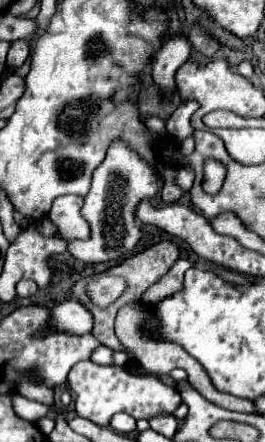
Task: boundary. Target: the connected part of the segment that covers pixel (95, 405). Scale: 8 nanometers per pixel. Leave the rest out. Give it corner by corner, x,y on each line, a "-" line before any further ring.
81,361
69,371
67,379
71,391
75,393
75,409
79,417
89,419
97,425
109,425
111,417
119,411
131,413
135,419
155,417
157,411
173,413
181,403
179,393
165,385
155,375
133,375
119,365
95,365
93,361

